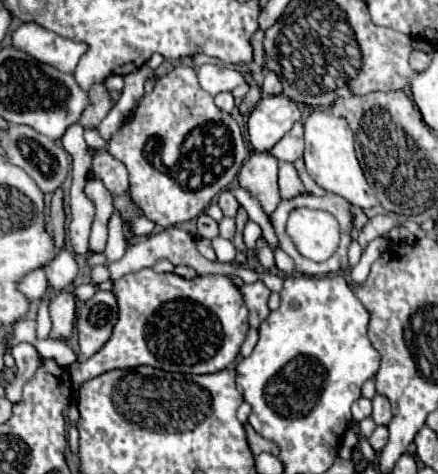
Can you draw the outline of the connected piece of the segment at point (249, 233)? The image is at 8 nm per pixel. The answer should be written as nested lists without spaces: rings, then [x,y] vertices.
[[[249,222],[249,224],[245,226],[245,232],[243,232],[243,236],[245,236],[247,250],[249,250],[249,252],[253,252],[253,250],[255,250],[255,242],[257,242],[257,238],[261,236],[261,228],[259,228],[257,224]]]

